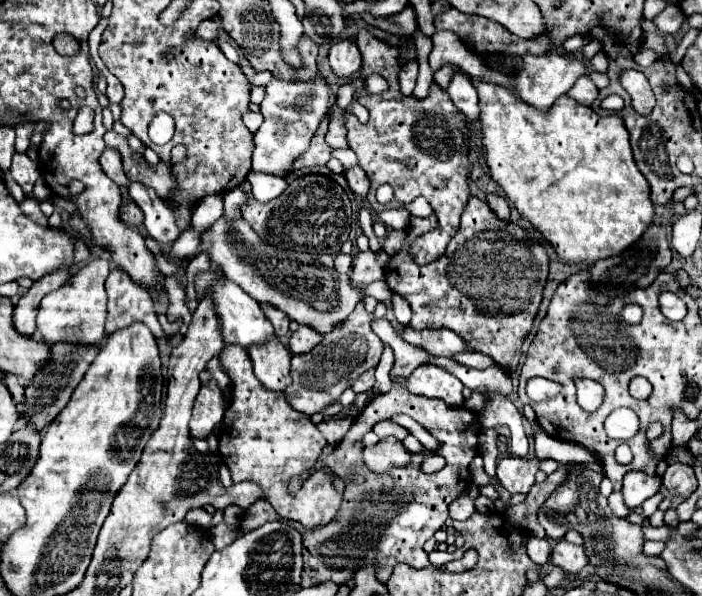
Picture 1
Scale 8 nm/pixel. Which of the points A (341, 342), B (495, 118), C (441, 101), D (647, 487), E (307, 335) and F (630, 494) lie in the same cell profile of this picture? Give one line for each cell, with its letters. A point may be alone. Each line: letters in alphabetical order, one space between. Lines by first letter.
A
B
C
D F
E

